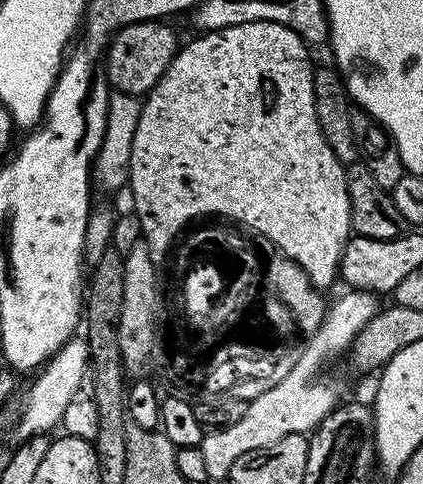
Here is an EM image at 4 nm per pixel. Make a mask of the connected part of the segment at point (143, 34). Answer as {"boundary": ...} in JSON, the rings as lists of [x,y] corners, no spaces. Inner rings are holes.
{"boundary":[[[163,20],[134,22],[115,33],[105,51],[105,78],[118,93],[146,96],[157,84],[157,80],[161,80],[165,68],[169,68],[176,50],[181,45],[181,39],[175,35],[174,28],[166,26],[167,24]]]}

